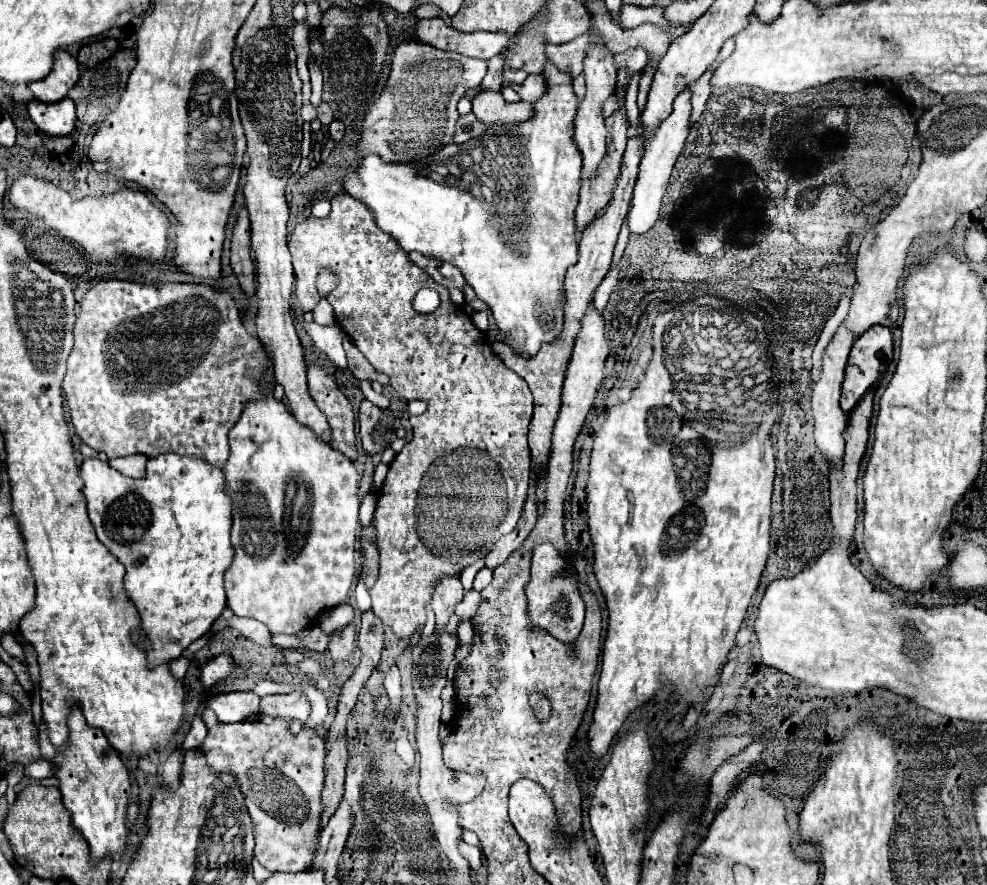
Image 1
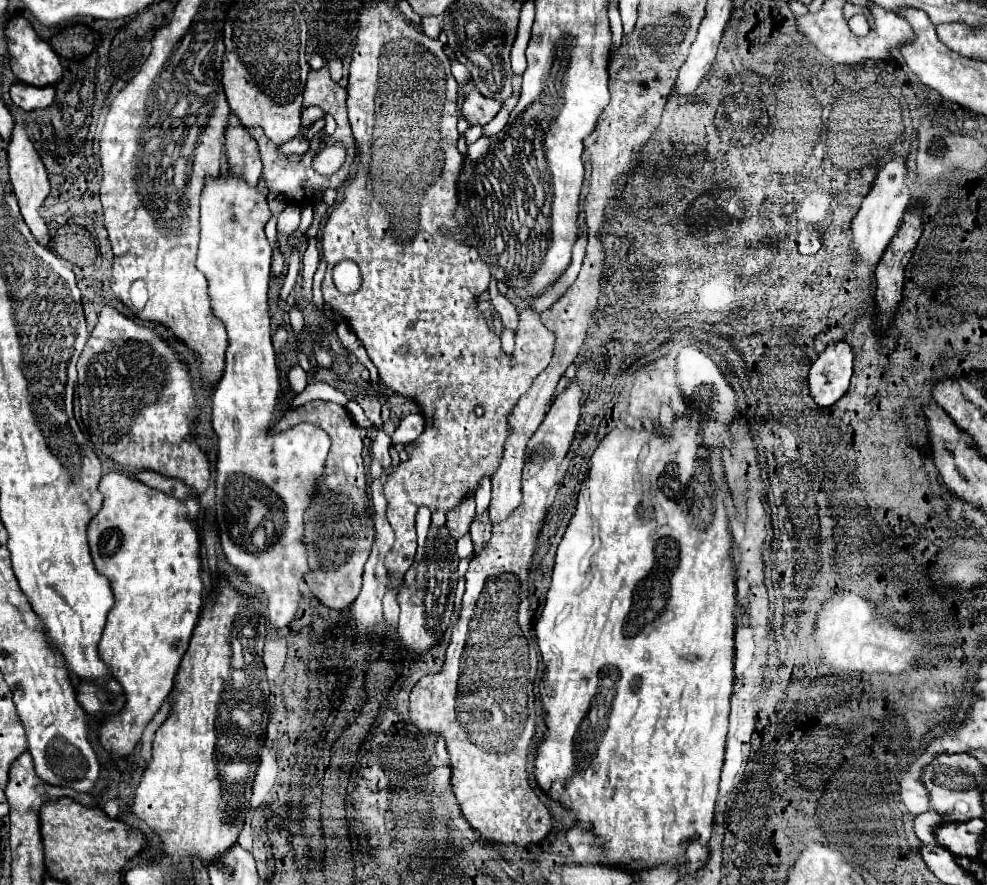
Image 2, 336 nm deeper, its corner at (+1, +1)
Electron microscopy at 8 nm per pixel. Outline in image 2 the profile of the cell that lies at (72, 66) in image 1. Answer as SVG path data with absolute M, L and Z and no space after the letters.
M21 16L11 18L5 34L9 38L9 64L19 82L25 82L29 86L53 86L63 78L63 66L59 62L59 56L53 52L53 48L45 40L41 40L33 32L31 24L25 18Z

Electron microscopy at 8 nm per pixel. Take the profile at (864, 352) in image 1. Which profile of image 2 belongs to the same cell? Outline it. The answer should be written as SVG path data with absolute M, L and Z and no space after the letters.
M849 342L829 344L809 370L809 390L819 406L833 406L849 388L853 376L853 346Z

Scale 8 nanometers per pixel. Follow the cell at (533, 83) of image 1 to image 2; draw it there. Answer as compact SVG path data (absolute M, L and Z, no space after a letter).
M473 82L465 84L459 88L465 94L465 104L463 104L463 116L471 122L471 124L487 124L489 120L493 120L497 116L497 112L503 108L503 102L493 100L493 98L485 98L481 96Z

